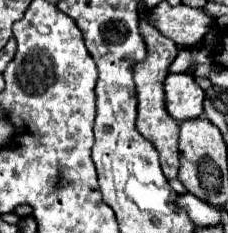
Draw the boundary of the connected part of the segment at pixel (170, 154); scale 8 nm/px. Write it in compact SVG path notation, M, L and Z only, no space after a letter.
M141 19L141 35L145 35L145 41L149 43L149 59L145 59L145 63L137 63L137 71L135 71L135 83L137 83L137 131L155 145L155 149L161 155L161 167L167 179L175 179L177 171L179 171L179 149L177 149L177 137L179 137L179 123L169 115L167 105L165 105L165 79L169 75L169 65L175 61L177 57L177 45L169 39L163 37L157 29L149 27L147 23L143 23Z

